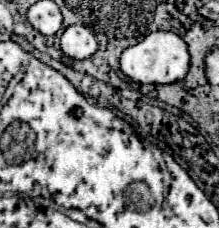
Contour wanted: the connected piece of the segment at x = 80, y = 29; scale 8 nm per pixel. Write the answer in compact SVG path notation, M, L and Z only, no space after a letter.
M68 26L62 34L60 48L68 58L84 60L94 56L98 50L98 40L86 26Z

